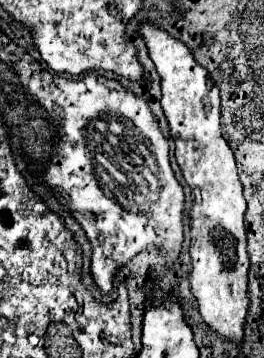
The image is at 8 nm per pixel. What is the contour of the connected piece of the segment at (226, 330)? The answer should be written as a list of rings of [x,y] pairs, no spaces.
[[[152,22],[138,26],[148,54],[162,80],[162,110],[170,124],[176,144],[176,162],[184,180],[192,188],[194,208],[190,212],[192,228],[192,274],[190,286],[198,300],[204,322],[220,336],[234,342],[242,340],[242,326],[248,310],[248,252],[244,212],[246,200],[236,172],[234,152],[222,136],[220,128],[220,88],[208,70],[196,62],[190,48]]]

